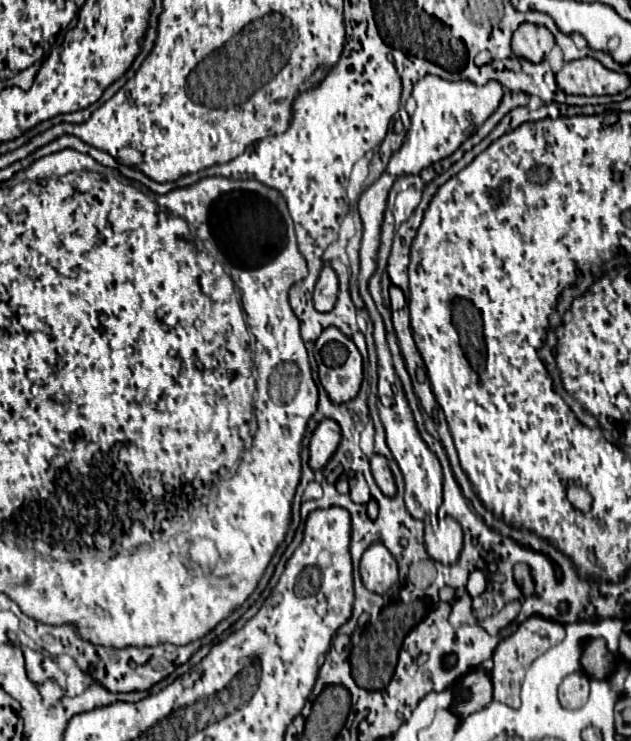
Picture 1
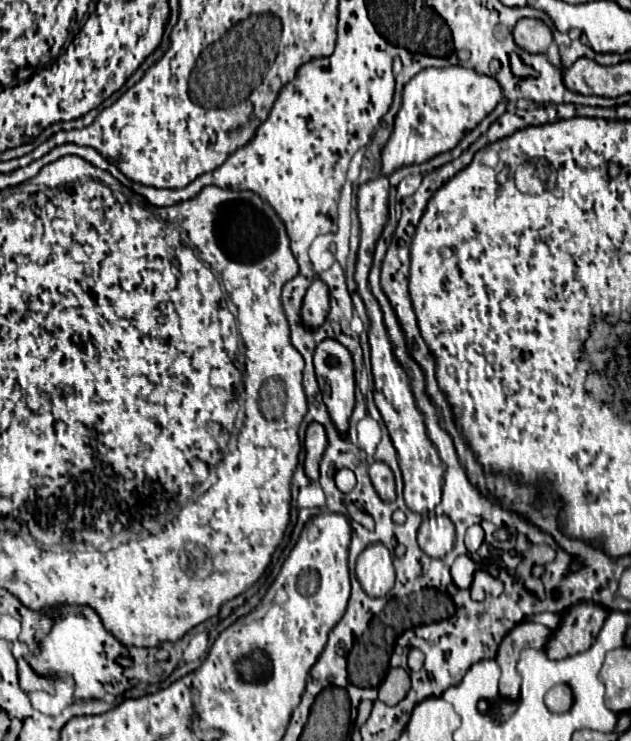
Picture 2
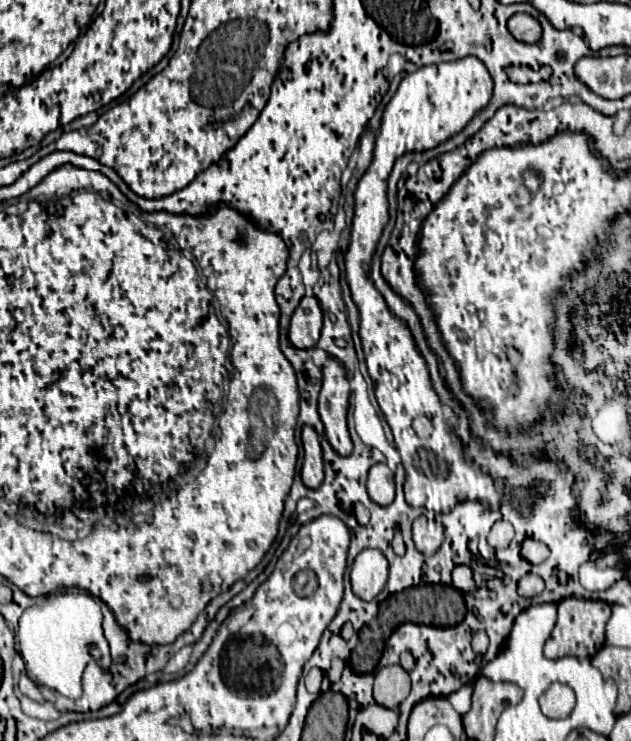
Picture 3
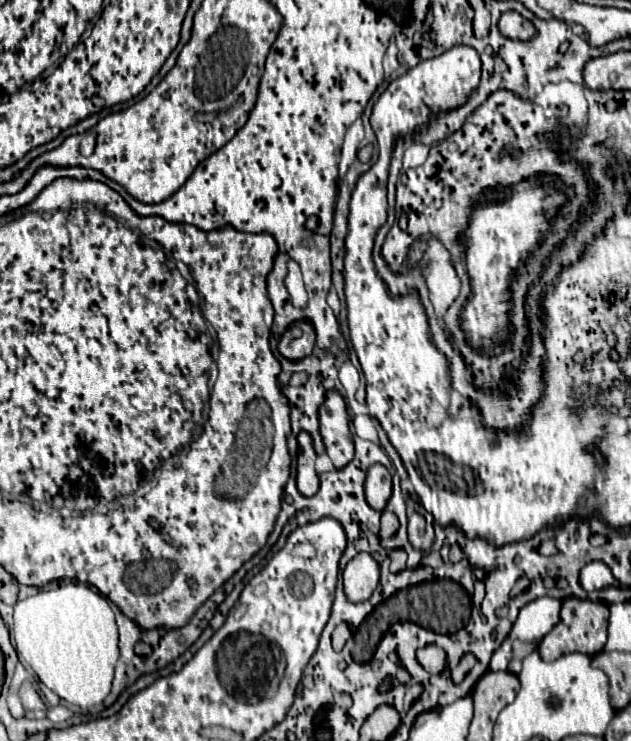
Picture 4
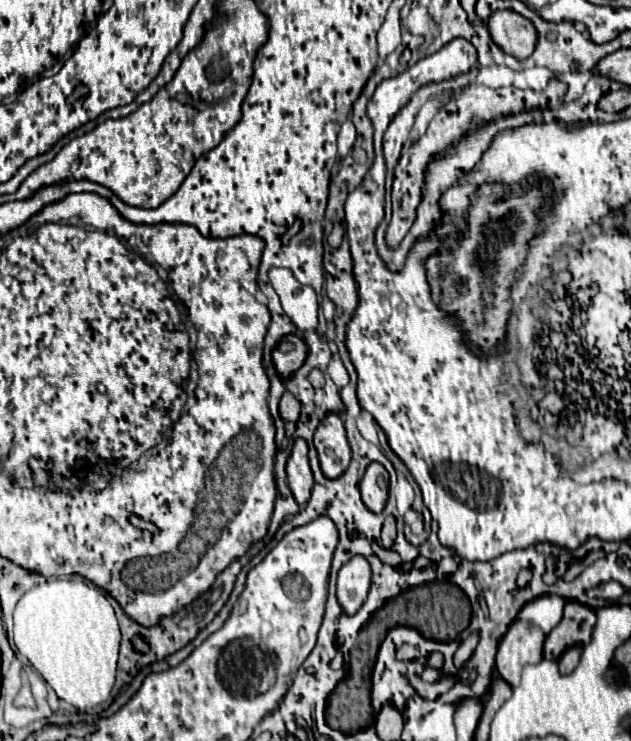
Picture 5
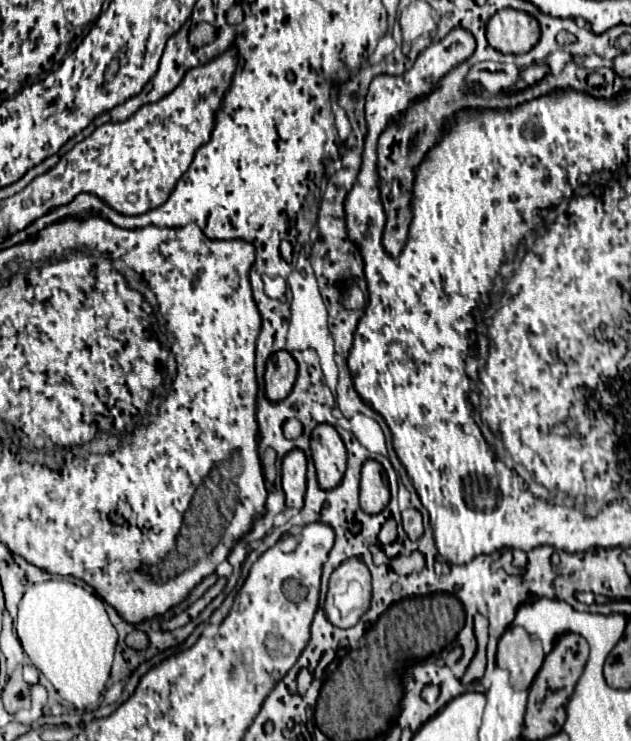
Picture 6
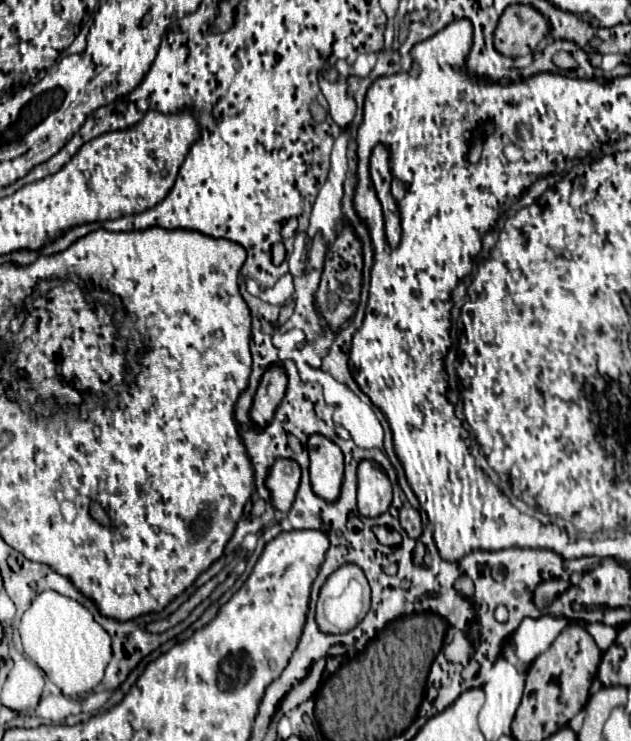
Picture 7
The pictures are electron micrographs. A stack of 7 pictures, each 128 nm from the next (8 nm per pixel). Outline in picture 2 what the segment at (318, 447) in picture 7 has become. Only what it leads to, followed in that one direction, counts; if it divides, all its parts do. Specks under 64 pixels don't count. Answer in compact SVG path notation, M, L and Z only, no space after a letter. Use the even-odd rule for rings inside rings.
M322 340L316 350L314 350L314 368L316 368L316 378L324 396L324 402L328 406L330 418L334 420L336 428L344 434L348 430L348 418L354 410L354 390L356 390L356 380L354 380L354 362L352 354L348 348L344 348L338 340Z

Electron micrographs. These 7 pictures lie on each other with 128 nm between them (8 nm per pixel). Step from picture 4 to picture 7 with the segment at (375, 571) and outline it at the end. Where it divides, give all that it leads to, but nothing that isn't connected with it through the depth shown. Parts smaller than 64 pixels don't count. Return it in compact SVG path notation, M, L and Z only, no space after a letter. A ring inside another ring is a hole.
M344 564L336 572L332 572L324 588L320 590L316 606L316 622L322 632L344 634L350 632L368 614L368 608L370 608L370 586L362 568L356 564Z

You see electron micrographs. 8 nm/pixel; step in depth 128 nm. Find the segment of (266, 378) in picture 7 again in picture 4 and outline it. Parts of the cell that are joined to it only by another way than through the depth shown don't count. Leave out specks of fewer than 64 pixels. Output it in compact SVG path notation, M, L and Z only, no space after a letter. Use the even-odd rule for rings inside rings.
M298 320L296 324L292 324L292 326L284 332L284 336L280 338L278 350L280 350L282 356L286 356L288 360L300 360L300 358L312 354L314 342L316 342L316 332L314 332L314 328L312 328L312 322L310 322L310 320ZM292 328L300 328L300 330L302 330L302 336L300 336L300 338L292 338Z

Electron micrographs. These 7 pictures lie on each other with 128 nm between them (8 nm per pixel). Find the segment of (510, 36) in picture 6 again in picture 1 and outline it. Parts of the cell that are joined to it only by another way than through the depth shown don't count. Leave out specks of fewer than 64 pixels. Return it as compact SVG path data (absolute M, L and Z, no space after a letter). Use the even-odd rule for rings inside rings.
M522 24L512 36L512 52L532 64L542 62L552 48L554 36L550 34L550 30L538 24Z

